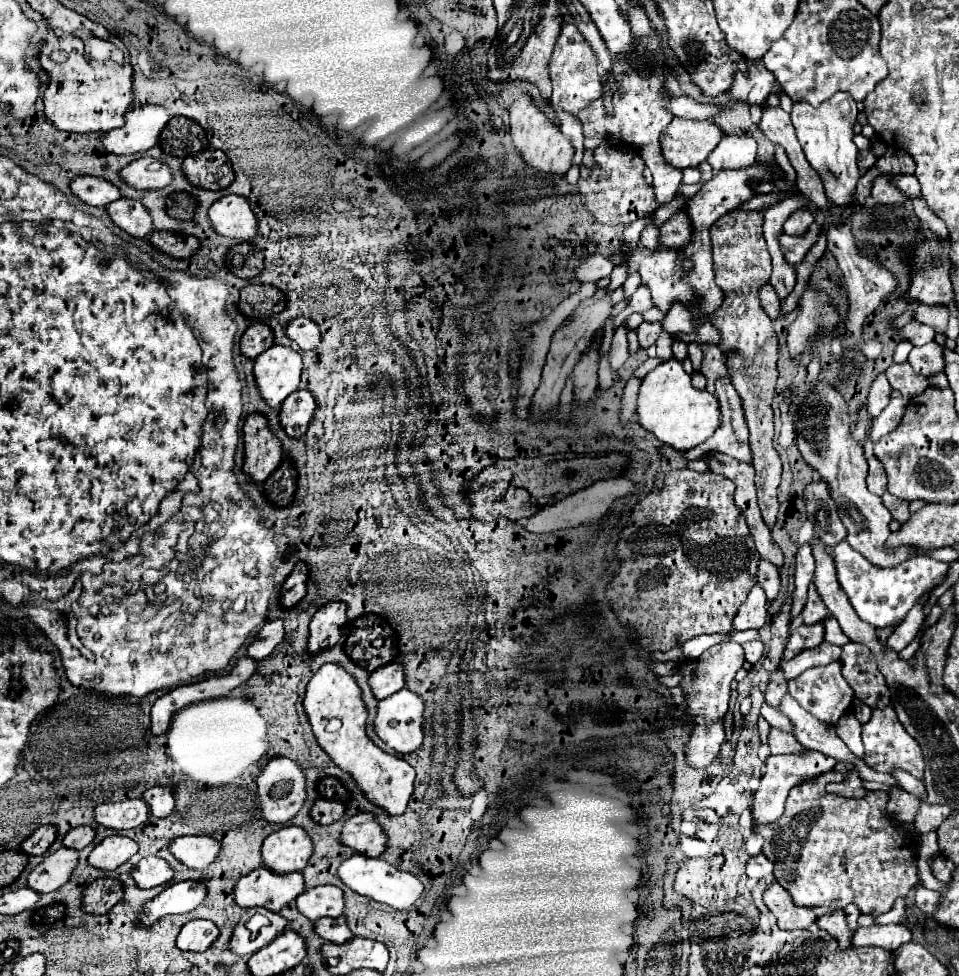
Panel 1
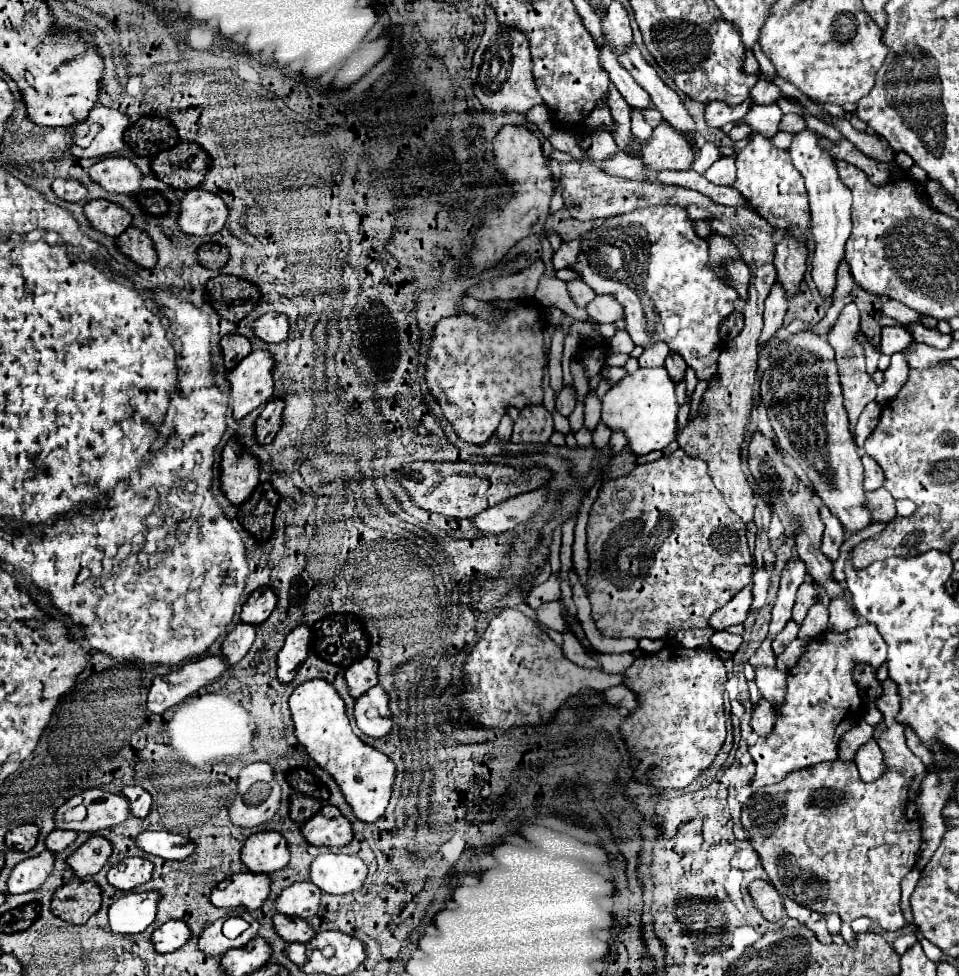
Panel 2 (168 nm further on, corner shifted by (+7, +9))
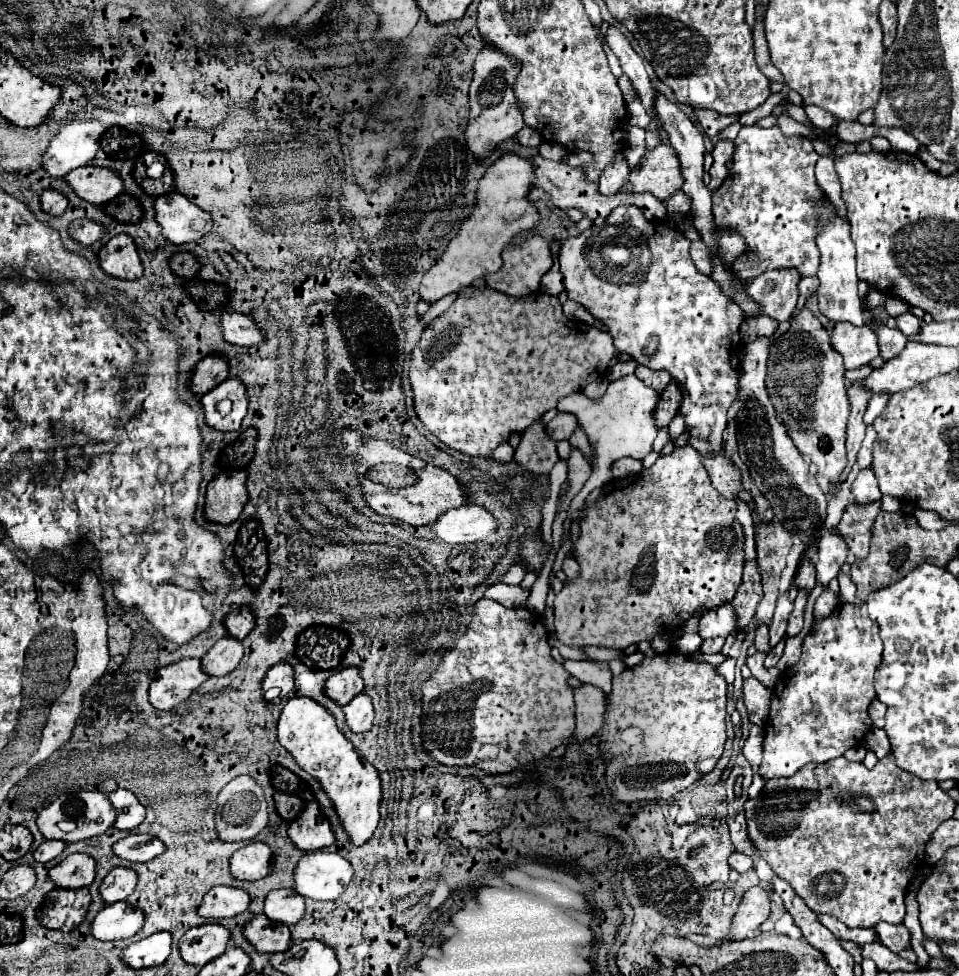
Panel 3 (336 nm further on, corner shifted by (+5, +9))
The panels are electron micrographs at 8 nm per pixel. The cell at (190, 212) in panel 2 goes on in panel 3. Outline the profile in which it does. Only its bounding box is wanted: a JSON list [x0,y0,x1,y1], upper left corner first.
[156,191,214,243]

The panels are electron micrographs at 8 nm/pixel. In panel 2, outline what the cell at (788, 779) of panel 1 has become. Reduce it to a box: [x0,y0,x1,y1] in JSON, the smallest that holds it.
[750,623,886,789]

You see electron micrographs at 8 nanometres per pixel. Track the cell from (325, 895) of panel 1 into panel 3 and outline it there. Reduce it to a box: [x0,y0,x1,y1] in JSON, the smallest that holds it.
[264,889,306,925]

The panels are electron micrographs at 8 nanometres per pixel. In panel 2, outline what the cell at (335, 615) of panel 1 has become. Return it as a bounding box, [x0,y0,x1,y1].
[276,625,312,683]

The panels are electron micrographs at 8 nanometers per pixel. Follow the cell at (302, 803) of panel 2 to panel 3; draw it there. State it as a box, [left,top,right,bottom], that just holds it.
[274,793,304,821]

